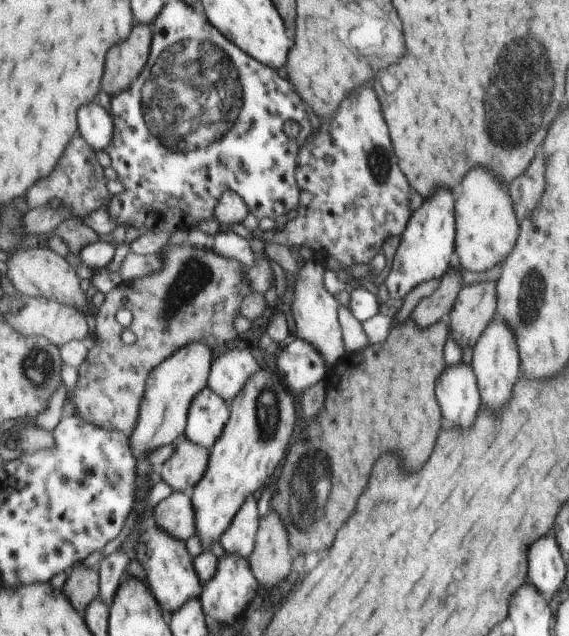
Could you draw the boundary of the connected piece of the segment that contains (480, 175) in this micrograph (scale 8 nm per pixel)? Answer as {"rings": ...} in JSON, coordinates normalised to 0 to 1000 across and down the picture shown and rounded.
{"rings":[[[840,259],[840,266],[833,266],[819,285],[810,285],[805,296],[803,321],[798,321],[798,412],[819,426],[858,426],[889,407],[914,369],[914,347],[895,305],[895,291],[865,275],[863,266]]]}

